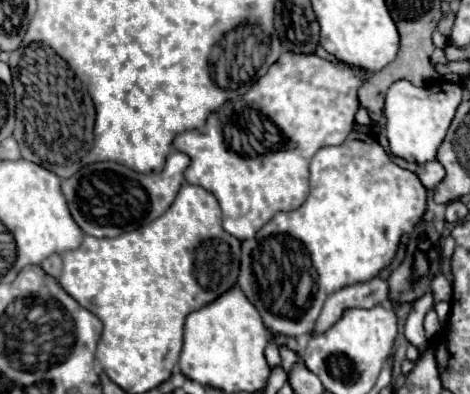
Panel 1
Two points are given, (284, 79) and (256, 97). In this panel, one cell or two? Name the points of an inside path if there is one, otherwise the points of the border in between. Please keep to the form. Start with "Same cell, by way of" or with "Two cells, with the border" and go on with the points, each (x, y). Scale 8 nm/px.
Same cell, by way of (267, 82)

